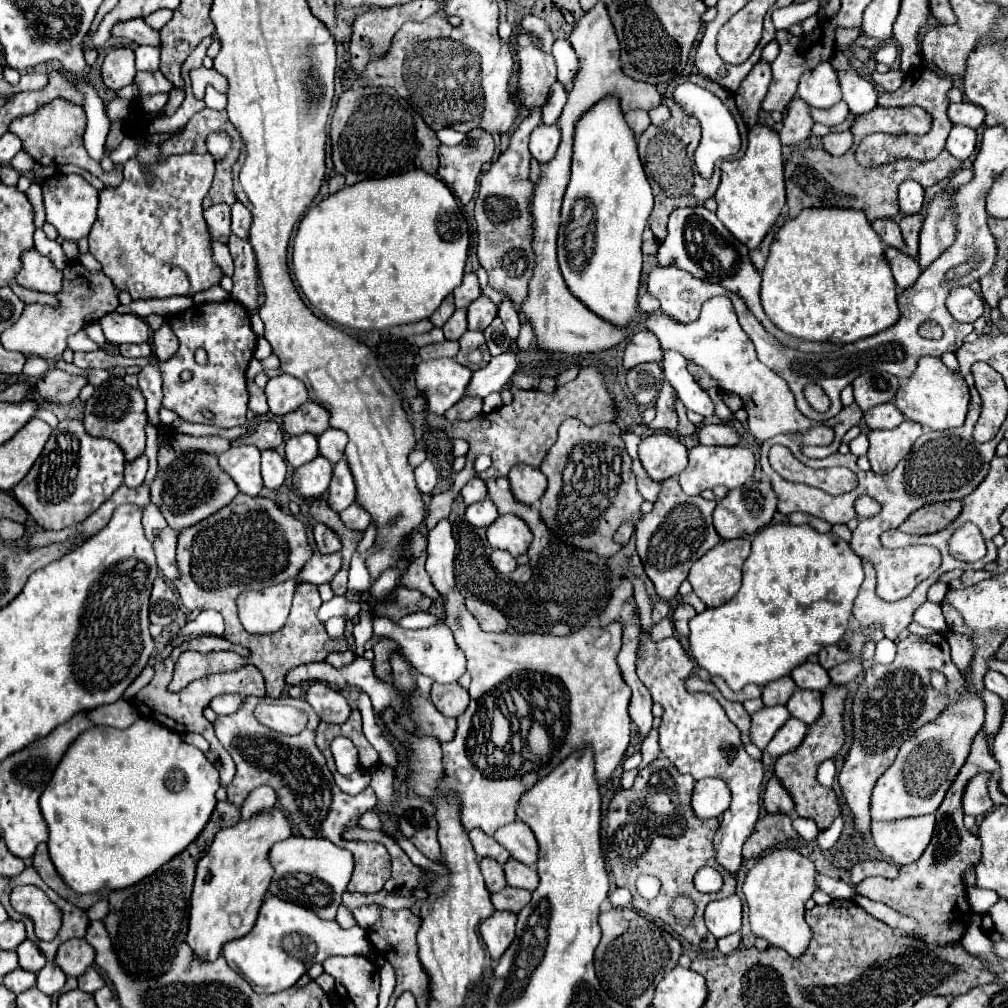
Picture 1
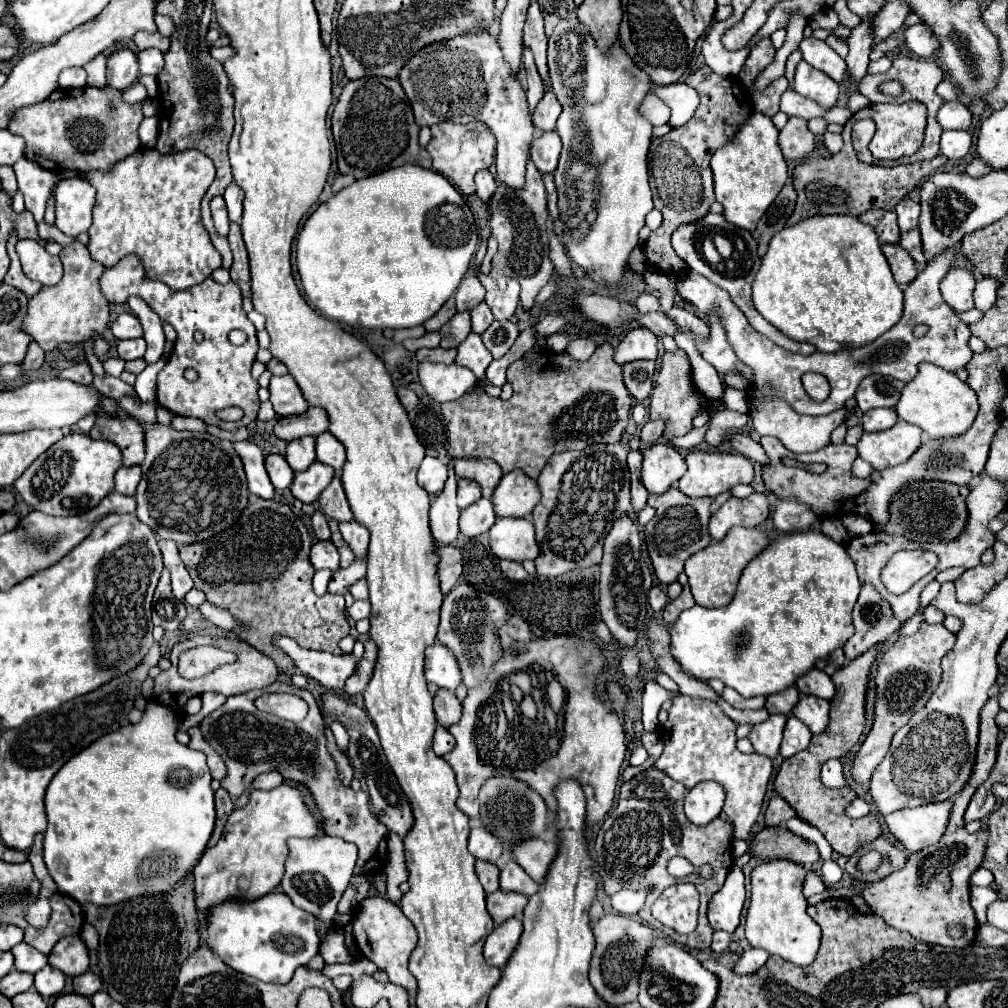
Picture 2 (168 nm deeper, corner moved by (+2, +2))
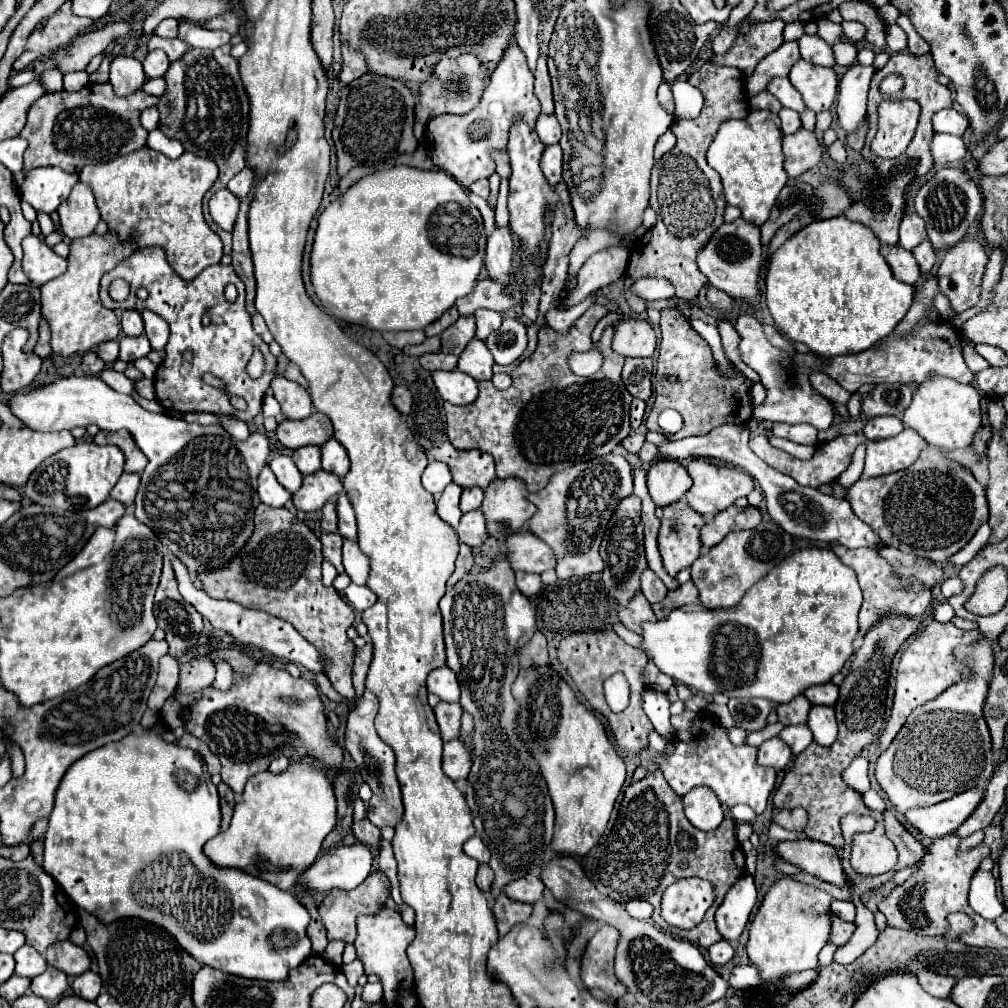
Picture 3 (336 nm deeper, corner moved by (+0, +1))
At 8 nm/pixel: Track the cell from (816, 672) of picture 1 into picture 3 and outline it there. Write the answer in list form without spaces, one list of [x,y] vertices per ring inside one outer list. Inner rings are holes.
[[[827,683],[827,685],[813,685],[807,687],[807,691],[803,693],[811,705],[835,705],[837,697],[839,697],[839,687],[835,683]]]

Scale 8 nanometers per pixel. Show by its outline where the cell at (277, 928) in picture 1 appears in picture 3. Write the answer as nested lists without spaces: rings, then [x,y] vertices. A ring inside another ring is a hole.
[[[159,719],[151,729],[145,729],[141,733],[129,733],[119,741],[93,749],[91,753],[83,755],[79,761],[75,761],[75,765],[67,769],[67,773],[63,775],[57,787],[55,807],[49,817],[49,829],[45,833],[43,869],[55,879],[55,883],[71,897],[71,901],[77,907],[93,913],[103,923],[111,923],[119,917],[141,917],[147,921],[155,921],[157,925],[163,925],[167,931],[171,931],[177,937],[179,945],[183,945],[203,965],[209,965],[213,969],[221,969],[225,973],[233,973],[239,977],[247,977],[247,979],[285,981],[289,977],[289,971],[299,967],[311,955],[311,939],[307,937],[307,927],[311,921],[309,911],[291,893],[281,891],[275,885],[267,885],[267,881],[251,877],[249,873],[243,873],[243,871],[215,869],[207,861],[207,857],[203,857],[203,845],[220,831],[221,811],[217,786],[212,783],[211,775],[204,761],[201,761],[201,757],[191,749],[181,749],[175,743],[167,743],[163,739],[165,731],[167,727]]]

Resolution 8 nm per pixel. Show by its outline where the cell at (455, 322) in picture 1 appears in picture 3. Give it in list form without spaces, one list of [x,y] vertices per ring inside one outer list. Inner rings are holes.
[[[459,317],[449,329],[441,333],[441,351],[459,355],[465,345],[475,337],[475,317]]]

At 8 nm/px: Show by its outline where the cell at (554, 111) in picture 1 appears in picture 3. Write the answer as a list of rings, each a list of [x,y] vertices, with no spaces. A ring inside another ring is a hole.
[[[539,115],[537,117],[537,123],[535,123],[535,131],[537,135],[541,137],[541,141],[545,145],[553,145],[553,143],[559,143],[561,139],[561,127],[559,127],[559,121],[555,115]]]

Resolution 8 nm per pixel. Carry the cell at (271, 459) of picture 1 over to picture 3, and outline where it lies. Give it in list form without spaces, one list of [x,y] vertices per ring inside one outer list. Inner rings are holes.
[[[279,455],[279,457],[275,457],[275,459],[269,463],[269,467],[271,467],[271,471],[275,473],[277,481],[279,481],[287,491],[295,493],[295,491],[301,487],[303,475],[299,473],[299,469],[295,467],[295,463],[293,463],[291,457]]]

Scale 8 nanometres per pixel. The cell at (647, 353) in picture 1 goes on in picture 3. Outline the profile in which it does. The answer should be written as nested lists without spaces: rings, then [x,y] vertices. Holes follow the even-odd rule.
[[[641,319],[621,321],[615,329],[613,351],[621,357],[653,357],[657,347],[655,329],[651,323]]]

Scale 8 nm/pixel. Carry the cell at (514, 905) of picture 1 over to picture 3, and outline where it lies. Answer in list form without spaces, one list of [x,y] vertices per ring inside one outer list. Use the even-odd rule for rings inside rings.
[[[505,893],[497,895],[495,905],[493,905],[493,915],[497,919],[497,929],[499,929],[499,937],[503,937],[513,925],[523,923],[529,919],[531,915],[531,905],[529,903],[521,903],[521,901],[511,901]]]

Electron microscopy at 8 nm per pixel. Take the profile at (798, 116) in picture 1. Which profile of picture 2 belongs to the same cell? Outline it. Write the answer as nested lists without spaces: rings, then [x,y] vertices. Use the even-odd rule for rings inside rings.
[[[789,118],[789,122],[779,132],[779,148],[785,160],[803,160],[815,150],[815,136],[809,132],[803,118]]]

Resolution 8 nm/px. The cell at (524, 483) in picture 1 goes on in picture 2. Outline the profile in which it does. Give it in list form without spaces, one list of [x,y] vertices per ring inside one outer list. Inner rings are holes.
[[[513,470],[501,478],[493,492],[493,510],[497,516],[525,518],[539,504],[541,492],[525,472]]]

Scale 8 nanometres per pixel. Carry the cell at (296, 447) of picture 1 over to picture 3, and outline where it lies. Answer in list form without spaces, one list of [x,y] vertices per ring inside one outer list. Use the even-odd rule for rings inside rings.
[[[307,445],[307,447],[299,447],[293,451],[293,461],[297,465],[297,469],[303,475],[311,475],[315,471],[321,469],[321,457],[319,457],[319,447],[315,445]]]

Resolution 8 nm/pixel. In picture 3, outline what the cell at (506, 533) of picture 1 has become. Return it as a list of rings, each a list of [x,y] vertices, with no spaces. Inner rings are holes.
[[[517,531],[507,535],[503,541],[503,553],[513,571],[543,573],[555,567],[555,555],[551,547],[531,531]]]

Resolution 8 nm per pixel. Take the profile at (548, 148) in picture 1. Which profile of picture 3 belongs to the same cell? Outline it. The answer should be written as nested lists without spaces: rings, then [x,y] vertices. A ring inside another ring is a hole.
[[[559,145],[545,147],[541,155],[541,171],[551,185],[557,185],[561,181],[561,147]]]

